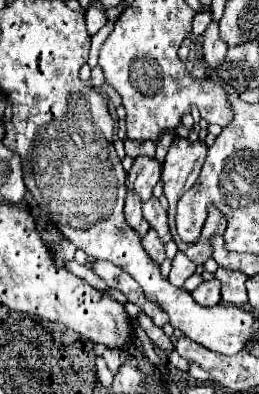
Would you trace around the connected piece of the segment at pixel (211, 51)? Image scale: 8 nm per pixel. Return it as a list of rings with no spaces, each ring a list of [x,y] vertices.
[[[212,22],[204,32],[204,58],[208,60],[210,66],[216,66],[218,70],[224,64],[226,50],[228,46],[224,46],[224,42],[218,36],[218,24]]]

